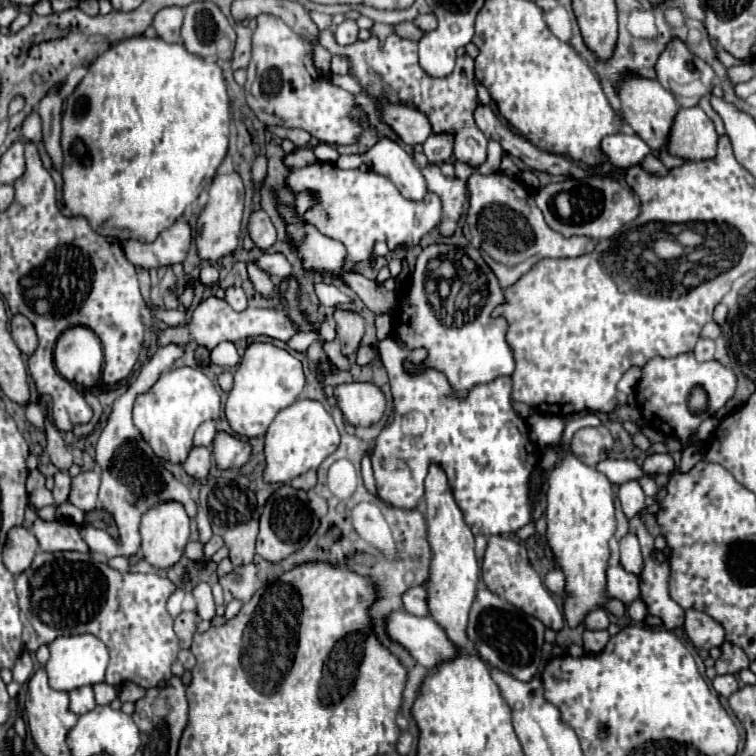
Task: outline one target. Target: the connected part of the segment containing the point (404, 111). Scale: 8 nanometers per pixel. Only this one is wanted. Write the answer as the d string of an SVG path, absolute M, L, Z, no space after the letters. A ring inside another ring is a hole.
M378 105L382 121L408 145L424 143L432 133L424 113L406 105Z

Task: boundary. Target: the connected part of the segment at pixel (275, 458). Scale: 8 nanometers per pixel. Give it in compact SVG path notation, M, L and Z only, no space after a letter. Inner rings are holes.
M296 401L282 409L270 423L264 437L264 481L268 483L290 483L294 477L304 475L310 469L318 469L320 463L336 451L340 443L338 429L332 415L324 409L320 401Z

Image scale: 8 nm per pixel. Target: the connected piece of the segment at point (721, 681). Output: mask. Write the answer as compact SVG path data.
M716 675L712 681L712 687L716 689L716 693L728 697L738 689L738 681L734 675Z

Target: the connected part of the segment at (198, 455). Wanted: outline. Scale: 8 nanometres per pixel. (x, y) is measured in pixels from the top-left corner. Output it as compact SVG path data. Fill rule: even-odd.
M192 447L188 459L184 461L184 471L194 479L204 479L212 465L212 449L210 447Z

